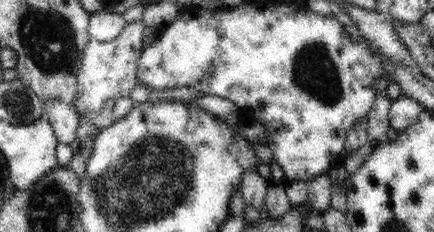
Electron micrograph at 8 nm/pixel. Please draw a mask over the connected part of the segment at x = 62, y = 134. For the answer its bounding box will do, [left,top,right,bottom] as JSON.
[43,99,81,146]

